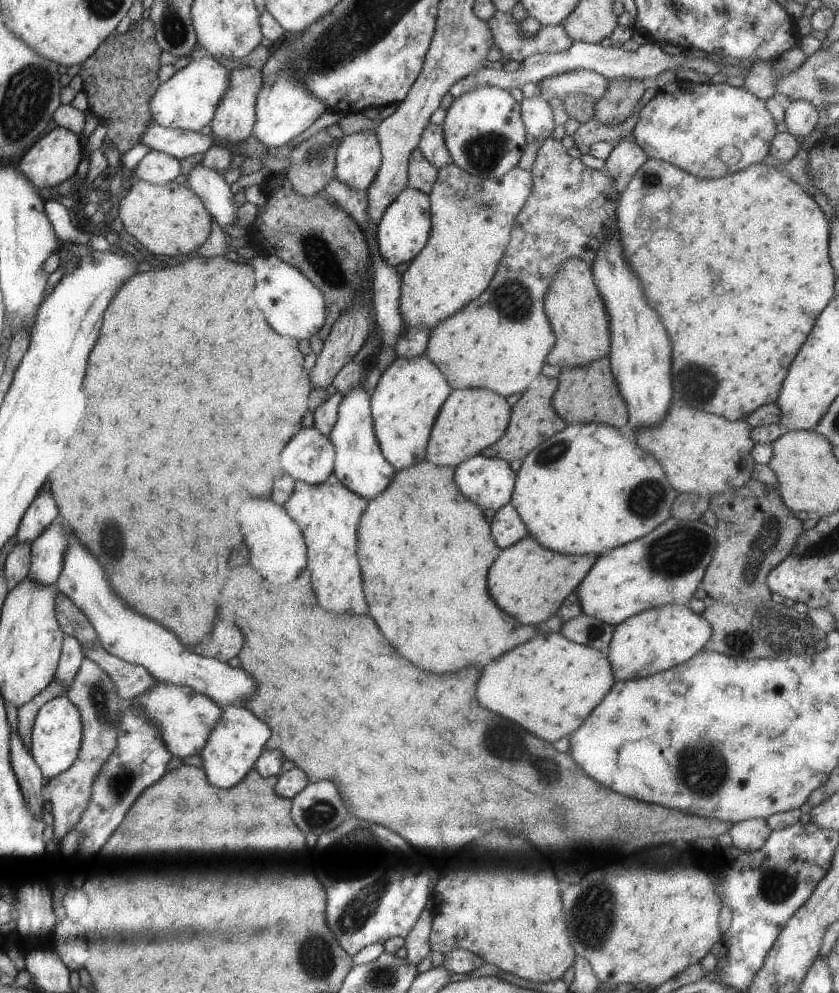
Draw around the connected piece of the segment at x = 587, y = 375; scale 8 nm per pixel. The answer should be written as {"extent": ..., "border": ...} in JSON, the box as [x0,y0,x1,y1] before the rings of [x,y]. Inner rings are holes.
{"extent":[552,357,628,430],"border":[[[608,357],[593,360],[591,364],[563,368],[556,377],[557,388],[553,392],[552,407],[566,424],[603,423],[623,430],[628,422],[628,412],[618,391],[610,369]]]}

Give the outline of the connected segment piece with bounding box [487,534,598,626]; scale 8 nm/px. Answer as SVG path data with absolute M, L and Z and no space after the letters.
M525 535L501 550L487 574L487 590L495 604L521 624L533 625L555 615L563 598L579 584L597 555L566 555L547 550Z

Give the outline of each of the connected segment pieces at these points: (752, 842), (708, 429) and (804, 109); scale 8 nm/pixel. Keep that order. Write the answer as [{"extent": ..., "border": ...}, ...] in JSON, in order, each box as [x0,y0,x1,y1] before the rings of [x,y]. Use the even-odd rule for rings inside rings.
[{"extent":[728,819,769,853],"border":[[[764,819],[737,821],[728,830],[732,846],[736,851],[743,853],[756,851],[765,842],[769,833]]]},{"extent":[630,396,755,498],"border":[[[673,396],[662,423],[641,427],[630,435],[639,448],[662,464],[674,491],[708,498],[712,494],[736,491],[750,479],[755,463],[750,455],[754,445],[750,429],[745,419],[728,421],[719,415],[691,408]]]},{"extent":[781,100,819,139],"border":[[[806,100],[785,103],[781,126],[796,139],[806,137],[819,124],[817,109]]]}]

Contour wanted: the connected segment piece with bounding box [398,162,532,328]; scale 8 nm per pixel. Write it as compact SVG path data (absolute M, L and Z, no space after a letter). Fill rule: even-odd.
M452 162L443 165L431 185L429 236L423 248L409 261L401 275L398 309L405 324L433 328L437 322L461 310L471 298L487 288L491 276L505 252L510 230L516 214L521 210L532 187L531 169L512 166L504 175L496 179L482 179L461 170Z

